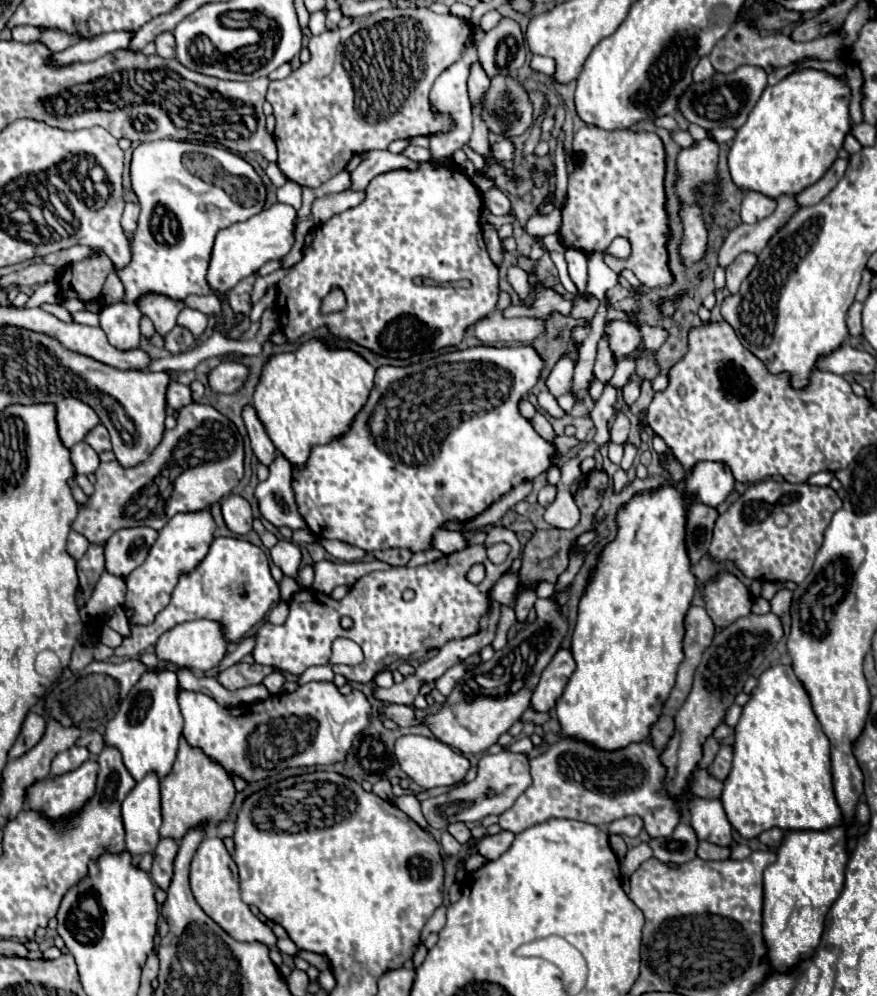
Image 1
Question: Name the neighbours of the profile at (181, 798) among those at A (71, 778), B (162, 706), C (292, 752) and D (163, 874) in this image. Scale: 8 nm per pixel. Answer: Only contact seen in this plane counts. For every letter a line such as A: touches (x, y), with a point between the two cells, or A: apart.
A: apart
B: touches (175, 758)
C: touches (207, 755)
D: touches (170, 837)

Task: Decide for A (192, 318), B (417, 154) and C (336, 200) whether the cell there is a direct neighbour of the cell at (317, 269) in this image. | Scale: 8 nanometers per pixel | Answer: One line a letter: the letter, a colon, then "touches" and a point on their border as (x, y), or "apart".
A: apart
B: touches (428, 158)
C: touches (344, 210)

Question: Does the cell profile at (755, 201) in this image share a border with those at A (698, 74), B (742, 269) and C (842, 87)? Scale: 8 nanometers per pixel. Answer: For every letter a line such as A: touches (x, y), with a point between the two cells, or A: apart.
A: apart
B: apart
C: touches (762, 193)

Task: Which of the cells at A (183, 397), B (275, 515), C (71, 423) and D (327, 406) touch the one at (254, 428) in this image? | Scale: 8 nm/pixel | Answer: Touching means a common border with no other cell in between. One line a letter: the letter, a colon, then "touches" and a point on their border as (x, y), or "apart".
A: apart
B: touches (274, 458)
C: apart
D: touches (263, 426)

